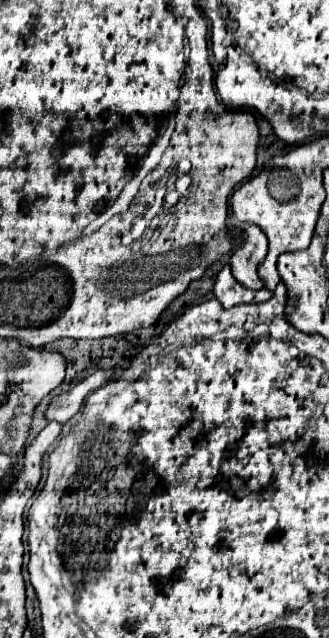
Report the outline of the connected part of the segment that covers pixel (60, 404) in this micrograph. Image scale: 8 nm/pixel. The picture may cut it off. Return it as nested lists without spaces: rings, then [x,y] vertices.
[[[97,370],[95,374],[91,374],[91,376],[85,378],[83,382],[75,384],[73,390],[55,396],[55,398],[47,404],[47,410],[45,410],[47,422],[65,424],[69,418],[73,418],[73,416],[79,412],[81,402],[85,400],[85,396],[87,396],[89,392],[97,390],[99,386],[103,386],[103,384],[107,382],[109,374],[111,374],[111,370]]]

